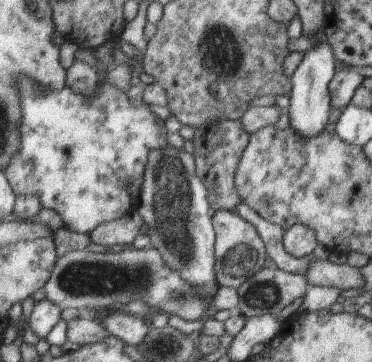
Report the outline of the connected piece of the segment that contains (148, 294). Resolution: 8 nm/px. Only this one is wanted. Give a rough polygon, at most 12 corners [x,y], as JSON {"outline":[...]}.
{"outline":[[153,246],[76,250],[44,284],[64,308],[142,301],[199,322],[209,300]]}

